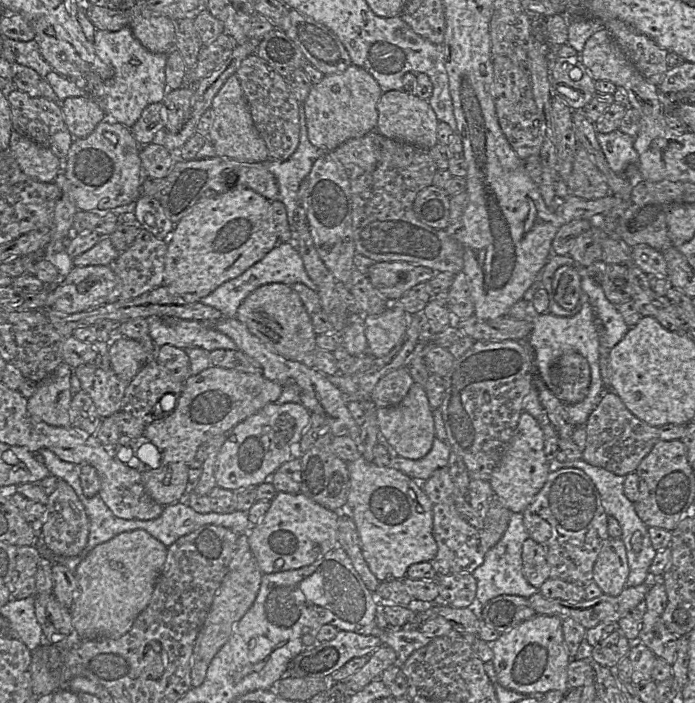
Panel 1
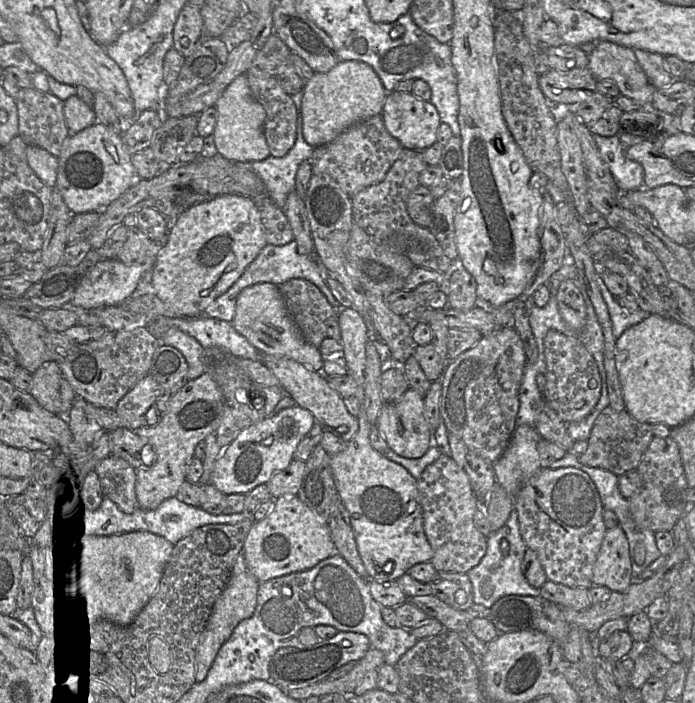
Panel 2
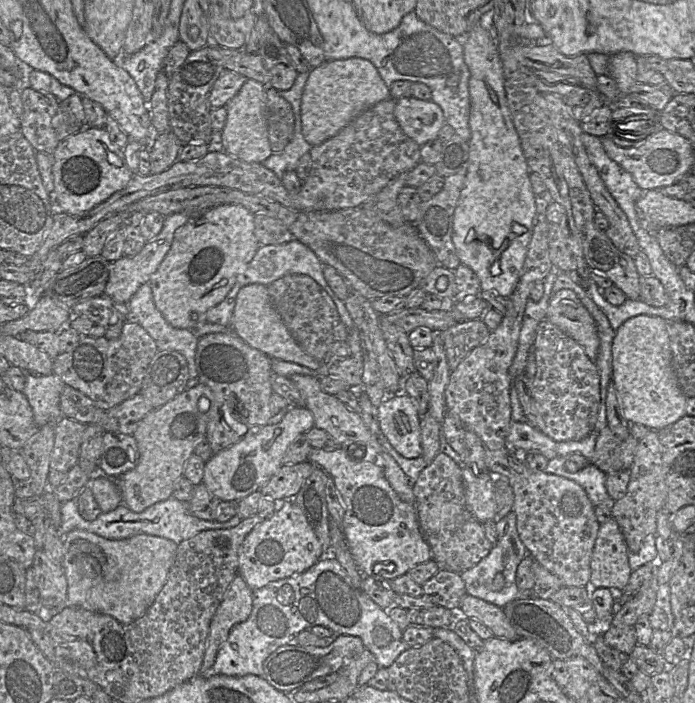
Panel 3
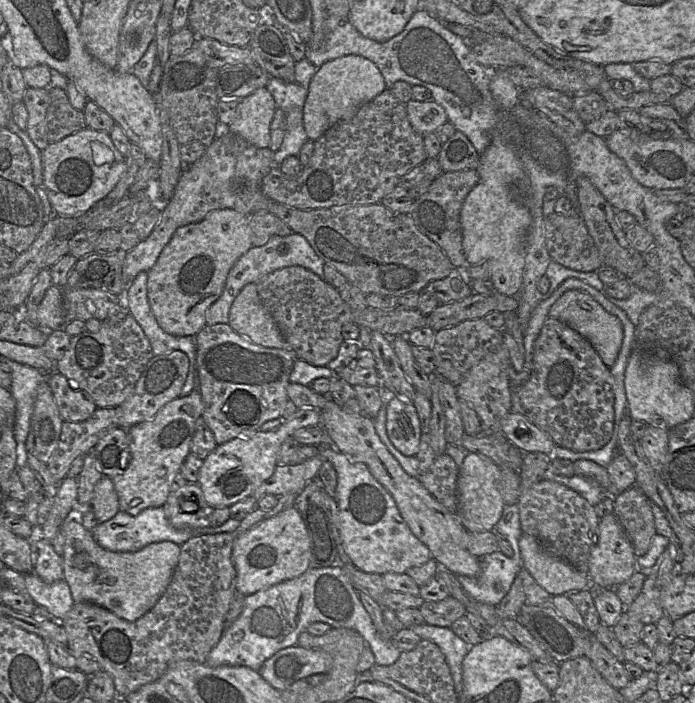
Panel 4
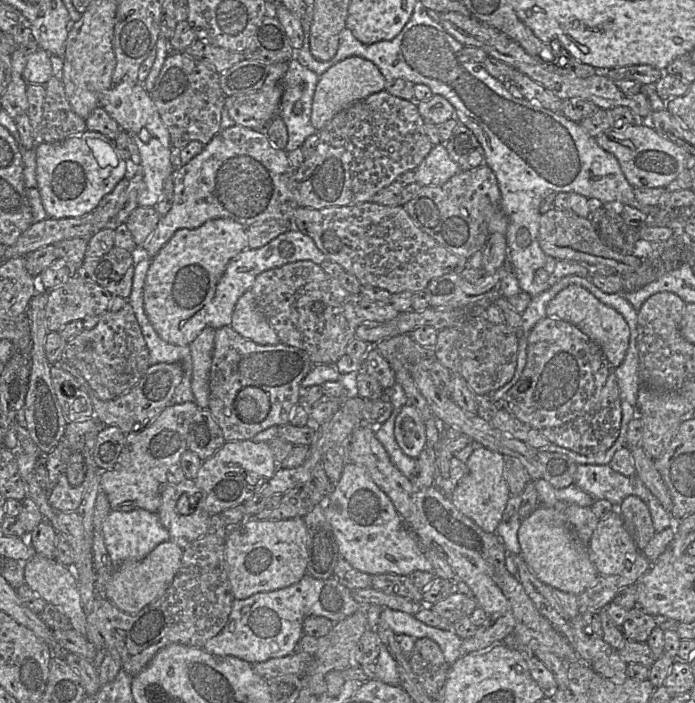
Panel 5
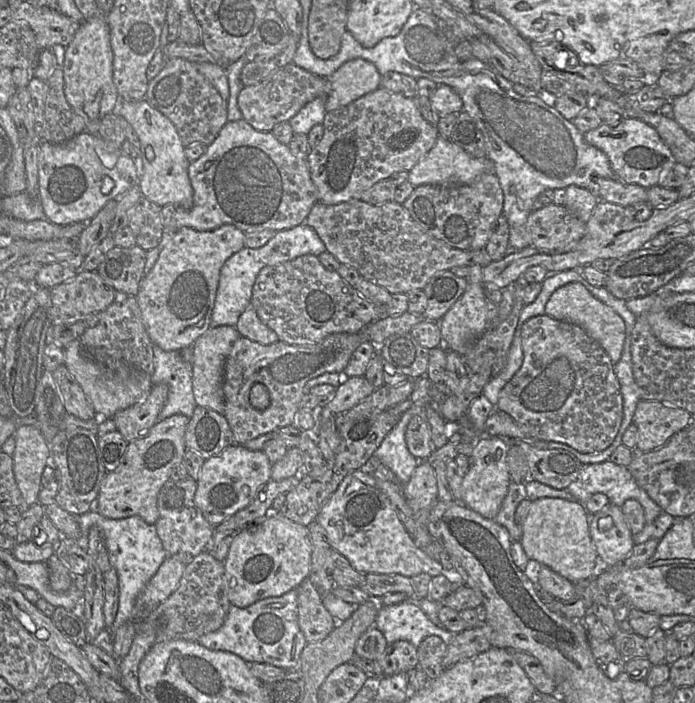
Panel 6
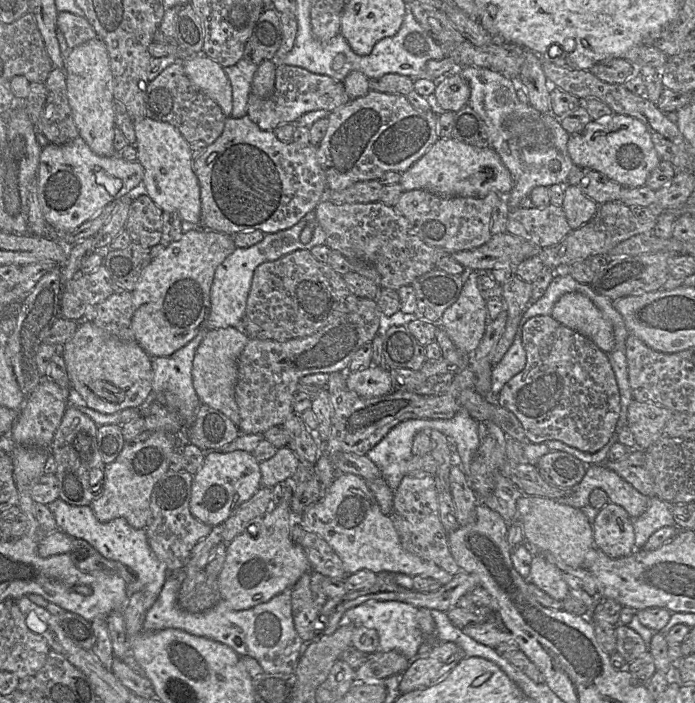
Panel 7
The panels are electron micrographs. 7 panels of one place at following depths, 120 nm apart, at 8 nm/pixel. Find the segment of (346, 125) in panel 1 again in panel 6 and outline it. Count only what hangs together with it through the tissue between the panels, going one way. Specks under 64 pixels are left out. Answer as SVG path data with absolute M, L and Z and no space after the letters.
M356 58L343 63L329 78L325 111L346 106L380 87L381 75L373 63Z

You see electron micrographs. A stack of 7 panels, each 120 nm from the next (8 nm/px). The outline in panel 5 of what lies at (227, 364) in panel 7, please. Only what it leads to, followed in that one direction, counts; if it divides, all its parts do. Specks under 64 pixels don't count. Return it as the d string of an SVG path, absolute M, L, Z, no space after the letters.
M207 326L190 344L192 356L191 389L199 408L208 408L209 380L216 329Z

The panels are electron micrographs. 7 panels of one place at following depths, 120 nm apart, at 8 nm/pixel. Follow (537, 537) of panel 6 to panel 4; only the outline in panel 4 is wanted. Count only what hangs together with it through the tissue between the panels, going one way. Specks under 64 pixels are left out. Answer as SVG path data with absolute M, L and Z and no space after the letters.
M523 533L519 539L523 567L533 576L535 581L552 596L567 595L591 587L588 573L581 572L558 556L548 552L532 535Z

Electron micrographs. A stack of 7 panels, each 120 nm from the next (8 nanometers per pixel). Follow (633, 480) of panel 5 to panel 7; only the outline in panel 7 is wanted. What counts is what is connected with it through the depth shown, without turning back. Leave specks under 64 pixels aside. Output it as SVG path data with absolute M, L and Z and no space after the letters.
M602 464L586 466L586 473L581 482L570 488L573 489L573 493L555 500L582 509L589 504L590 493L595 488L601 488L607 493L609 502L623 507L632 519L636 519L646 511L650 498L641 494L617 473Z

